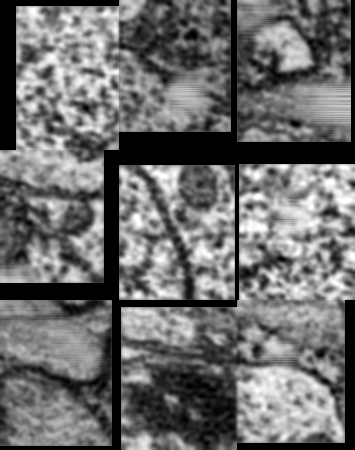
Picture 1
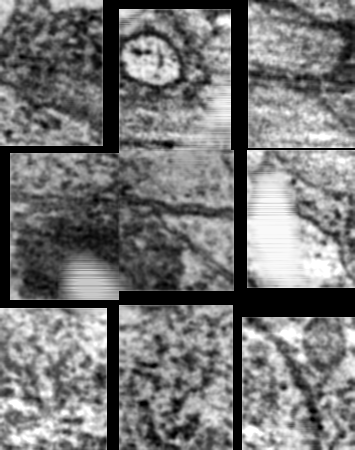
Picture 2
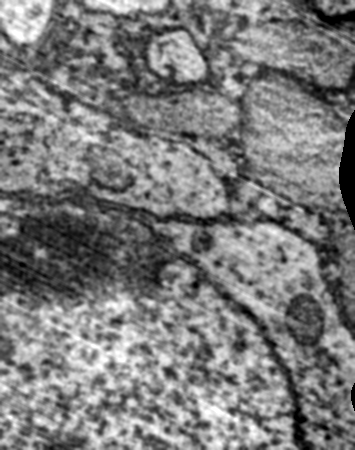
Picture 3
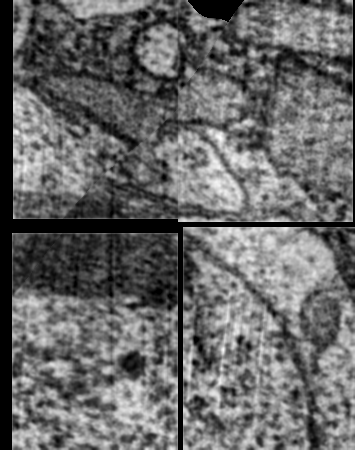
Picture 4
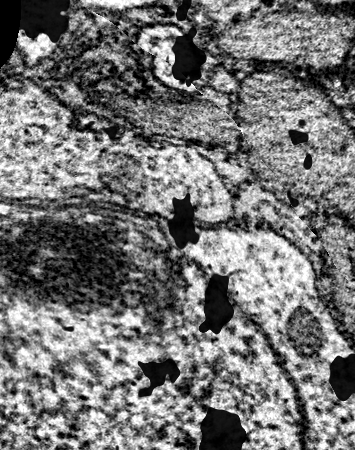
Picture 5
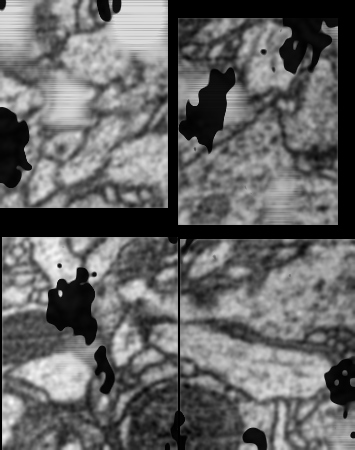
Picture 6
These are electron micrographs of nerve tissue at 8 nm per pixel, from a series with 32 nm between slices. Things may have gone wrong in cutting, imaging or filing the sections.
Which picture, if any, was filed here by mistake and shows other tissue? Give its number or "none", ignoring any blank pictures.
6

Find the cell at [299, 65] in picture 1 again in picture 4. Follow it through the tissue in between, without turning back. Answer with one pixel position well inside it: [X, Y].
[164, 50]

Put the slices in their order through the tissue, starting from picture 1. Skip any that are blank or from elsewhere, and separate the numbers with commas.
1, 3, 5, 2, 4

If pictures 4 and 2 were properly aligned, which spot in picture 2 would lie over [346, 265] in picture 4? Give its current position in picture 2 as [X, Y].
[351, 263]

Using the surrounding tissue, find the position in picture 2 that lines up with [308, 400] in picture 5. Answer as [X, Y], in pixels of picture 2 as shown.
[323, 409]

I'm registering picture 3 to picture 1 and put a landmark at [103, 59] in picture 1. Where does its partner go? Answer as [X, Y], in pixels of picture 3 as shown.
[79, 354]

